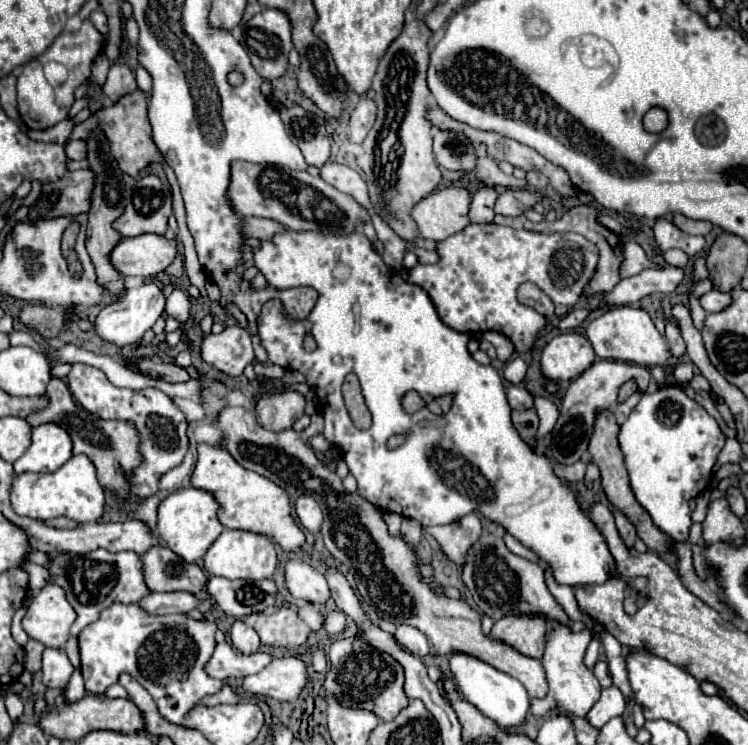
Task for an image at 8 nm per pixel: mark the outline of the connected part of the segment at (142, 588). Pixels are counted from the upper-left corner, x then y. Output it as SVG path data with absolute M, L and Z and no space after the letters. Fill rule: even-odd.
M96 549L96 551L90 551L86 555L80 557L80 561L88 561L90 565L92 563L98 563L100 567L106 569L108 575L92 575L92 577L86 577L82 573L72 573L68 571L70 565L74 565L74 557L68 555L68 553L60 553L60 555L52 555L50 557L50 583L58 585L64 589L70 605L74 607L76 611L76 621L72 625L72 635L78 637L78 633L92 621L96 621L102 613L104 607L108 607L110 603L118 601L118 603L138 603L144 595L148 595L150 591L146 589L146 583L142 581L142 561L136 557L134 551L120 551L120 553L110 553L106 549Z

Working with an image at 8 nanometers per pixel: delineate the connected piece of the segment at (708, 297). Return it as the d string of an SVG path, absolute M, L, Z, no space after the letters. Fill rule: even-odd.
M710 291L700 299L700 305L708 311L708 313L718 313L724 311L726 307L730 307L732 303L732 295L730 293L718 293L718 291Z

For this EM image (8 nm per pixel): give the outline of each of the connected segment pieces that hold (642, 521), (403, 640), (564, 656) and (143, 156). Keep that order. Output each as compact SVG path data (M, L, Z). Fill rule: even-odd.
M598 411L596 415L596 421L594 421L594 433L590 437L590 445L588 445L588 453L592 457L592 463L598 465L600 469L600 475L602 475L602 487L604 487L604 493L606 493L606 487L608 487L608 501L618 509L622 511L628 521L636 527L638 531L638 537L648 545L650 551L656 551L656 553L662 553L662 551L668 551L672 549L670 545L670 537L666 537L666 533L662 533L650 519L650 515L642 509L642 505L638 505L632 489L630 489L630 481L628 481L628 471L626 471L626 465L624 465L624 457L622 457L622 451L618 447L618 431L620 427L616 425L616 419L612 415L612 411Z
M400 625L394 633L396 641L402 645L402 649L406 649L408 653L412 655L418 655L418 657L426 657L430 653L430 645L428 645L428 639L422 631L418 629L410 629L408 625Z
M556 621L550 623L546 651L544 651L544 659L542 659L550 691L548 691L548 697L530 701L530 713L538 715L538 717L542 717L542 715L546 717L554 705L560 705L562 709L586 719L588 711L600 699L600 691L602 691L592 669L588 669L584 665L584 653L586 653L590 639L592 639L592 635L586 629L582 633L574 633L570 627L566 627L562 623L556 623Z
M134 91L132 95L126 95L122 97L116 105L108 107L108 109L102 109L98 113L98 127L106 133L108 141L110 141L110 149L112 149L112 155L118 163L118 167L130 175L130 177L136 177L140 173L140 169L144 169L146 165L150 165L152 161L160 163L168 175L168 181L176 179L174 171L166 165L162 153L156 149L154 141L152 141L152 129L150 129L150 123L148 123L148 115L146 115L146 101L148 101L148 95L144 95L142 91Z

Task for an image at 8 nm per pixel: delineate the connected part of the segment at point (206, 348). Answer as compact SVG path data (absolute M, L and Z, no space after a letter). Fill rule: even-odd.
M232 325L218 335L208 335L202 341L202 359L226 375L242 375L244 367L254 361L250 333Z

